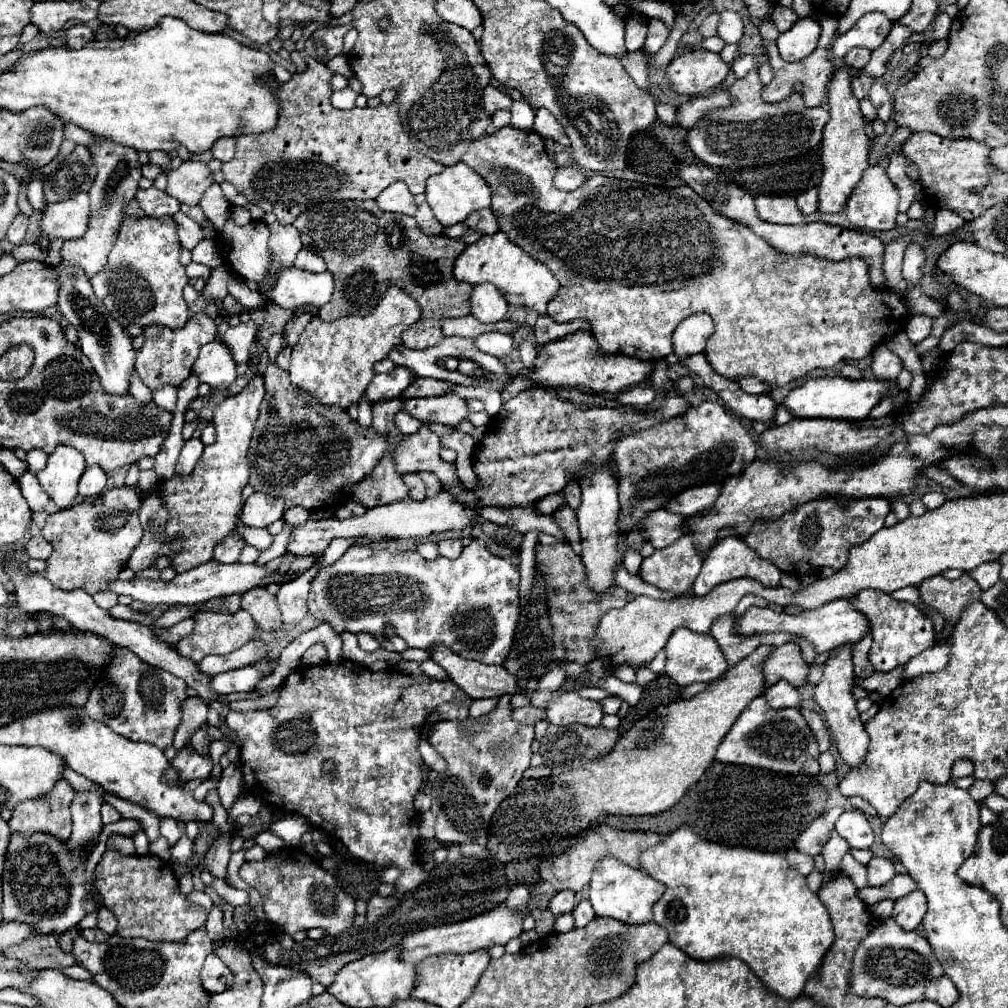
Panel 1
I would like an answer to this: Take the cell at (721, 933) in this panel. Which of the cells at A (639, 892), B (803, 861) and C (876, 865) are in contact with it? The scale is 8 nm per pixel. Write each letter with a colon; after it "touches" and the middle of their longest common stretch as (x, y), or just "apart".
A: touches (657, 881)
B: touches (791, 866)
C: apart

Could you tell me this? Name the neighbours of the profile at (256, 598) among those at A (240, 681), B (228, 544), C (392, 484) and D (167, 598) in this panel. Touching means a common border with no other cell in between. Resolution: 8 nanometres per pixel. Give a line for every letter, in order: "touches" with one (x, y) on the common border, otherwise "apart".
A: apart
B: apart
C: apart
D: touches (253, 587)

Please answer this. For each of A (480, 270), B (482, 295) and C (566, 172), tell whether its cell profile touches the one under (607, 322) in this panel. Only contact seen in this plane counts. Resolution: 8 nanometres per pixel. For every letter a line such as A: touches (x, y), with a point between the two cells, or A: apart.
A: touches (536, 260)
B: apart
C: touches (564, 189)

